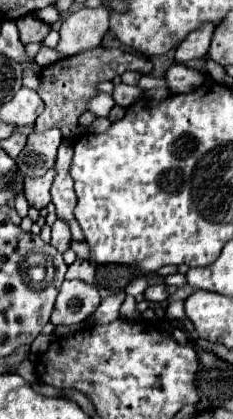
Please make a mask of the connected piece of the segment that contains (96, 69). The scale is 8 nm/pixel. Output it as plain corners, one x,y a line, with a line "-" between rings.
101,47
83,51
79,55
67,57
63,61
57,61
55,65
45,67
39,75
41,87
37,91
45,101
45,111
37,117
35,131
47,131
51,127
59,127
65,139
73,138
78,131
79,115
85,111
87,99
97,95
97,83
111,81
115,75
121,75
125,71
151,73
151,69
153,69
153,63
141,55
125,53
121,49
101,49

